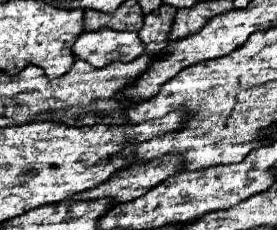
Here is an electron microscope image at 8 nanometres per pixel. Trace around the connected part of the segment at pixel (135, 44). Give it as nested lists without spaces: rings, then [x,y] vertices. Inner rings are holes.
[[[111,29],[83,31],[73,43],[75,59],[87,61],[93,67],[105,67],[113,61],[133,61],[143,55],[145,47],[137,33],[119,33]]]

